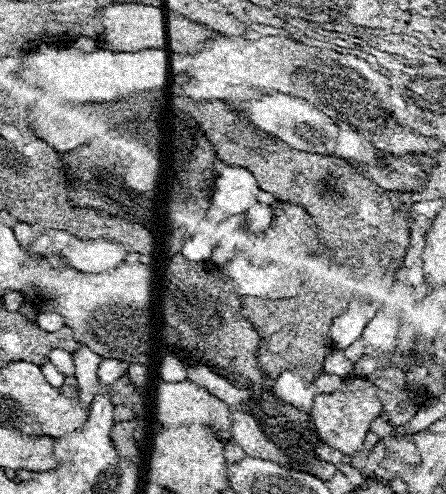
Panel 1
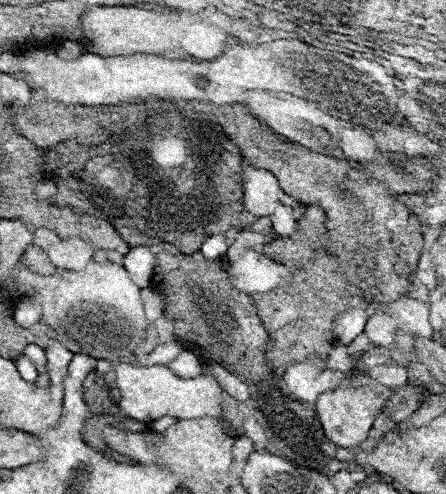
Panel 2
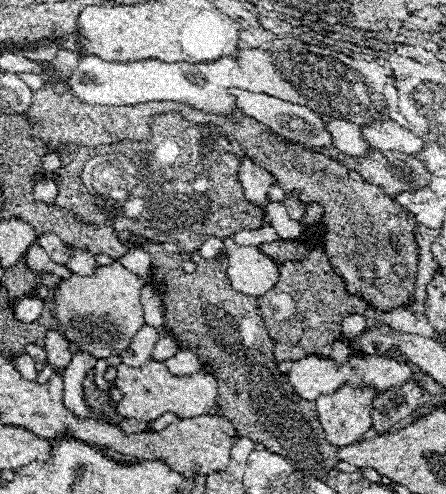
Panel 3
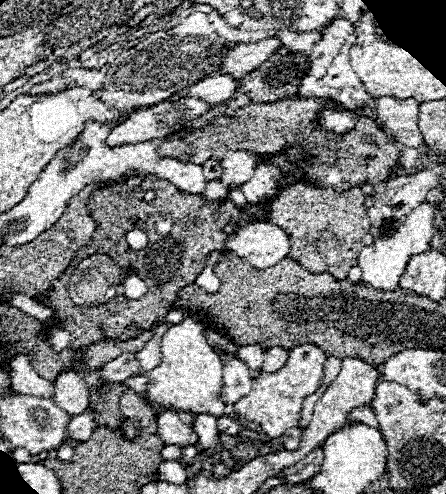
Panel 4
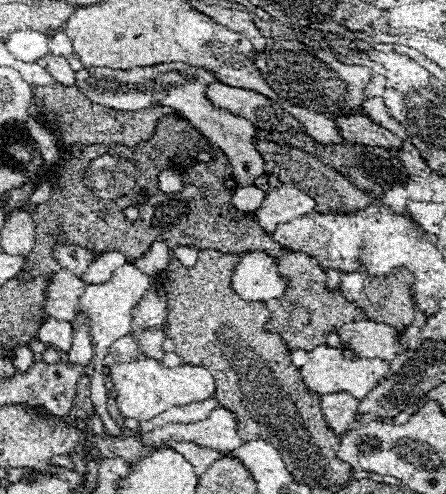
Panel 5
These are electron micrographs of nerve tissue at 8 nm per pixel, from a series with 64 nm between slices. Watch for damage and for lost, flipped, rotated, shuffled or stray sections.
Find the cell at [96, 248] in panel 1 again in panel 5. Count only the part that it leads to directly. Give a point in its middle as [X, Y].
[103, 269]

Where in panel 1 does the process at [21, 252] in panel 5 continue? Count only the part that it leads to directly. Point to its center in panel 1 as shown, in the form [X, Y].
[26, 236]

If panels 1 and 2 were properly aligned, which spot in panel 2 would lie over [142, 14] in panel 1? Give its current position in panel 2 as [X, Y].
[133, 18]

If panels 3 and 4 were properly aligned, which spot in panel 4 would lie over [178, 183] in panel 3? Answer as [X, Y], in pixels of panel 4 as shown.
[146, 236]

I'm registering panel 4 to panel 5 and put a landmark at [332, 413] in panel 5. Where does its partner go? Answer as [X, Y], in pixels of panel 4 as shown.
[419, 282]

